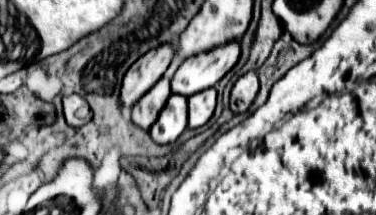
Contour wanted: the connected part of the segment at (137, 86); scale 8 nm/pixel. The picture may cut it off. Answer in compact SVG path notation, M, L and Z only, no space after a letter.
M161 45L139 57L135 65L129 67L121 85L121 107L133 107L165 73L173 59L173 47Z

